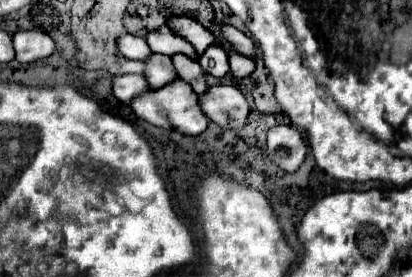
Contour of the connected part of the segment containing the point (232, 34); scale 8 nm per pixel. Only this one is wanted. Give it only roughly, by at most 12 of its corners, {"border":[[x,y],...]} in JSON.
{"border":[[222,26],[232,50],[254,58],[254,42],[234,26]]}

